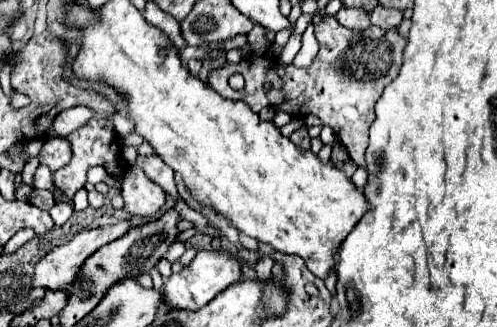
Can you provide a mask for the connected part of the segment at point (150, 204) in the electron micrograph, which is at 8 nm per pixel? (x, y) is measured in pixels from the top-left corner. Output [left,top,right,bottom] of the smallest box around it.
[122,167,166,215]

